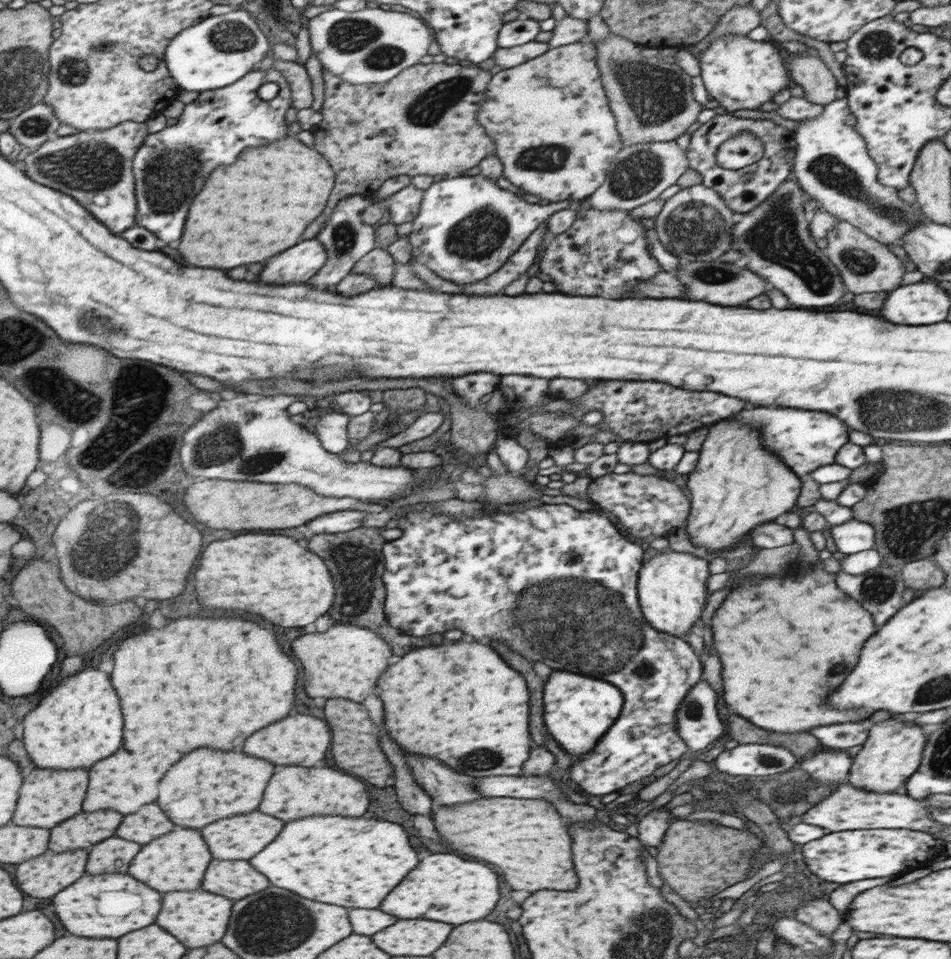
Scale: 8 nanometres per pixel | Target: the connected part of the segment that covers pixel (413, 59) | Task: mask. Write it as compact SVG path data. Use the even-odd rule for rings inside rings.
M363 8L358 12L331 9L308 20L311 51L317 52L323 68L350 85L378 84L392 80L405 68L420 62L434 41L433 32L421 18L412 14ZM396 50L396 52L382 52Z

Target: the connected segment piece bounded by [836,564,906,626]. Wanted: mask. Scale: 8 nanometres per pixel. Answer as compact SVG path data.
M881 564L878 567L864 572L864 574L850 575L842 570L836 574L836 584L856 602L860 602L872 616L874 616L874 624L882 626L890 620L890 616L894 616L902 606L902 594L906 590L904 579L900 568L891 567L890 565Z

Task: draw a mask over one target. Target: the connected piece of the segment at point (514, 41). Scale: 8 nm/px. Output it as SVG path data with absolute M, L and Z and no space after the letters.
M520 17L503 24L498 33L496 44L498 48L523 46L533 42L540 31L540 24L537 20Z

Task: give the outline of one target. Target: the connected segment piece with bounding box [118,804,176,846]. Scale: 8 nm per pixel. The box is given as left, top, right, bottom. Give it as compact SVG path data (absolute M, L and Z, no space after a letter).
M146 804L134 816L126 816L126 824L122 824L122 832L118 832L124 840L134 840L138 844L148 844L162 834L172 832L176 826L166 818L166 814L156 804Z

